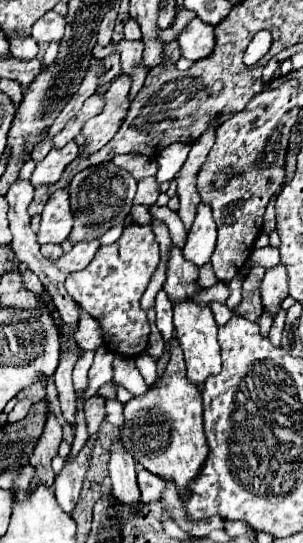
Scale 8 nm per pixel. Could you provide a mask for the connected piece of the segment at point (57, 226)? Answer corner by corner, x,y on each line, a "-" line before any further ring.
56,190
44,206
38,242
40,244
46,244
46,242
62,244
72,232
72,226
74,226
74,218
70,210
68,190

